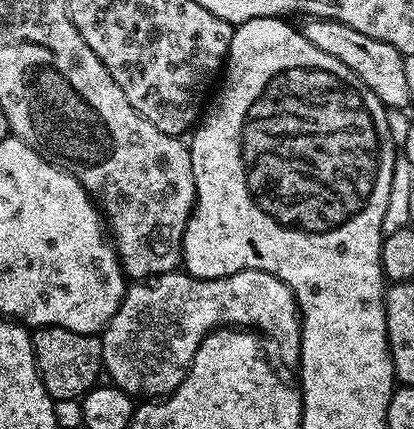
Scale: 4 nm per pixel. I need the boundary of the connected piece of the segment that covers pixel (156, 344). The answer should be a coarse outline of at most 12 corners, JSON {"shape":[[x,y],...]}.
{"shape":[[275,274],[133,282],[101,329],[104,375],[161,398],[215,328],[255,326],[299,360]]}

